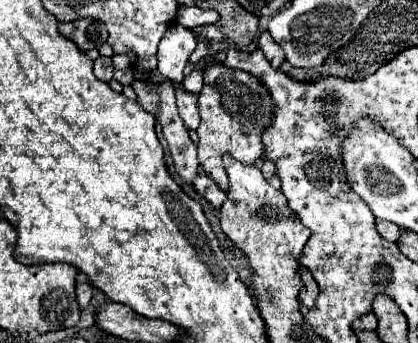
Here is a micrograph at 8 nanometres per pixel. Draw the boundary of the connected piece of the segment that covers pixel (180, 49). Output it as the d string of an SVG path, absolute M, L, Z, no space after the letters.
M171 25L169 33L161 39L159 51L157 51L157 71L175 83L181 83L185 77L185 65L189 61L189 55L193 53L197 45L197 37L191 29L181 27L181 25Z

